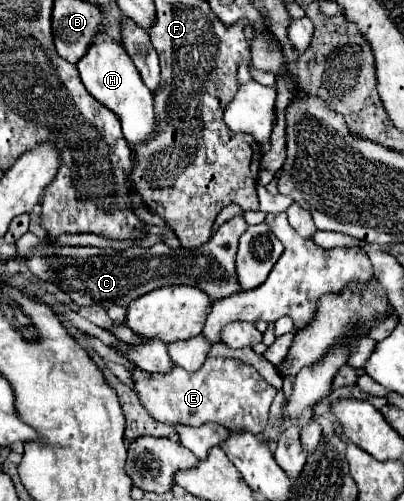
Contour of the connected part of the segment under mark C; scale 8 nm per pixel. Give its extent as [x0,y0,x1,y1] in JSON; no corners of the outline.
[16,216,248,306]

